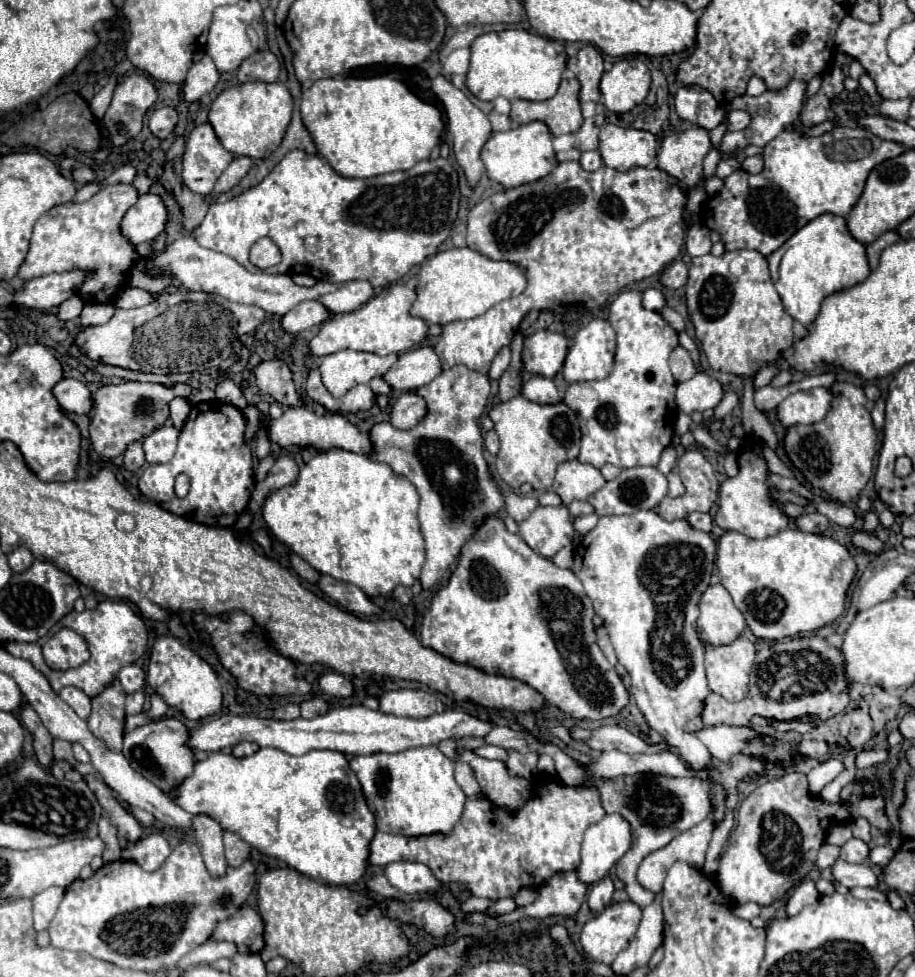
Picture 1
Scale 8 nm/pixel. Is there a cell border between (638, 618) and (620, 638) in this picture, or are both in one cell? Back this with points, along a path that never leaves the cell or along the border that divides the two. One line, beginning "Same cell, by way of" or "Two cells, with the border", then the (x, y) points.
Same cell, by way of (630, 630)

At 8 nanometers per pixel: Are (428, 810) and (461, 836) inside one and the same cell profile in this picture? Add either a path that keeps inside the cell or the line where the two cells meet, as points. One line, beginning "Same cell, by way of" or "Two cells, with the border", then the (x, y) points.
Two cells, with the border (378, 831), (412, 837), (434, 833), (450, 834), (455, 824), (459, 822), (463, 815), (466, 797)

